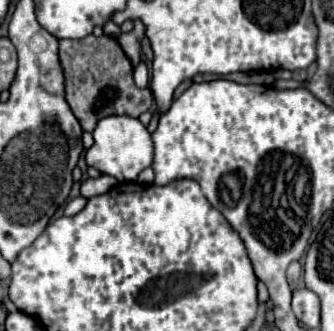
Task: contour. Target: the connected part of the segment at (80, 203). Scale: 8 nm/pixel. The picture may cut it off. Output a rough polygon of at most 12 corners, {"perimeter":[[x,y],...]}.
{"perimeter":[[74,197],[66,205],[64,215],[76,215],[86,207],[88,199]]}

